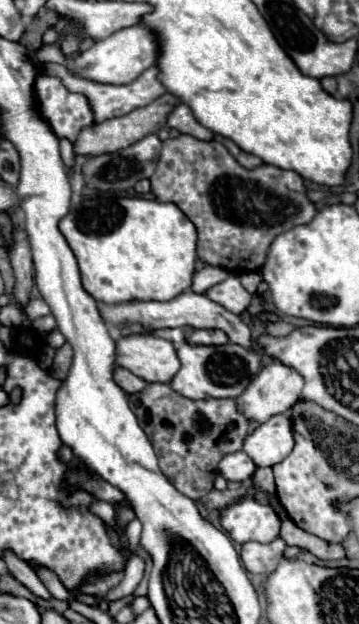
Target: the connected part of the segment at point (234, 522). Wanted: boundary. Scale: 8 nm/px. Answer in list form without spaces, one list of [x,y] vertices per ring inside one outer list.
[[[250,497],[222,509],[220,525],[236,543],[270,543],[280,535],[280,519],[274,509]]]

